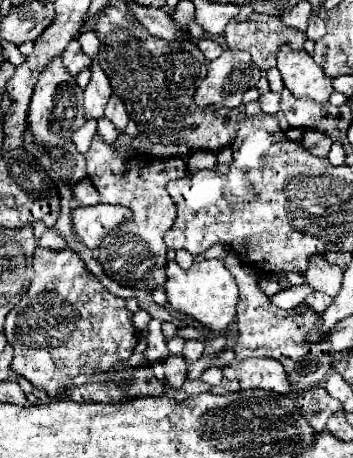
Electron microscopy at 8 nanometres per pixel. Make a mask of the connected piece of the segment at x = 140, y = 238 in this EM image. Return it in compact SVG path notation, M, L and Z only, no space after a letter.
M94 136L90 150L84 154L88 164L88 178L100 192L102 204L118 204L132 212L128 222L118 224L100 244L100 264L104 272L120 286L154 290L164 286L166 280L166 244L164 234L170 230L176 218L176 202L168 196L166 184L174 178L186 174L186 164L182 158L156 160L150 156L120 156L98 136Z

